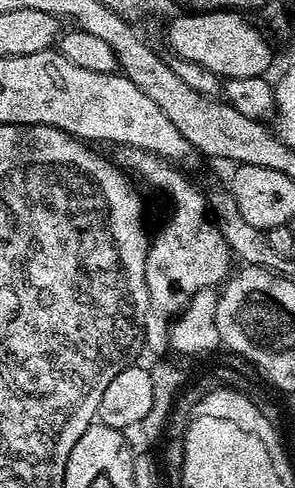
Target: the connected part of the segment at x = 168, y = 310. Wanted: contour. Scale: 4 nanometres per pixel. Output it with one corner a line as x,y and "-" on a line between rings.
124,148
122,154
125,173
137,172
152,187
165,192
176,203
172,208
172,217
157,230
156,236
154,232
151,237
146,254
148,310
142,316
142,344
153,352
153,357
160,358
169,351
170,333
176,317
191,302
194,294
203,288
215,289
229,275
228,267
234,264
234,257
228,250
228,243
210,219
205,193
200,193
179,167
140,148

